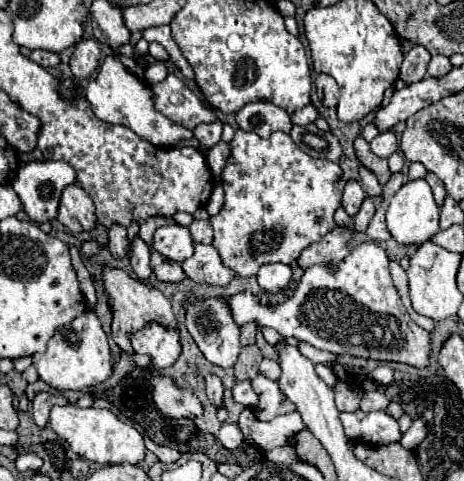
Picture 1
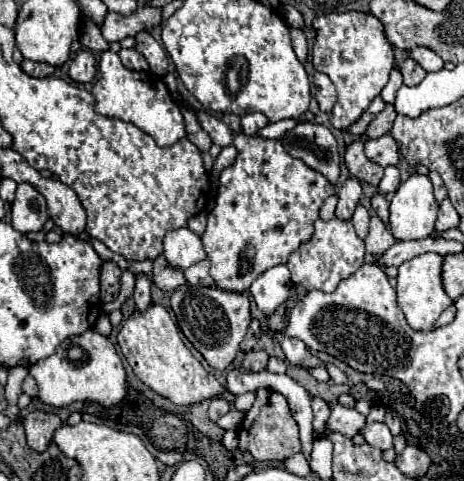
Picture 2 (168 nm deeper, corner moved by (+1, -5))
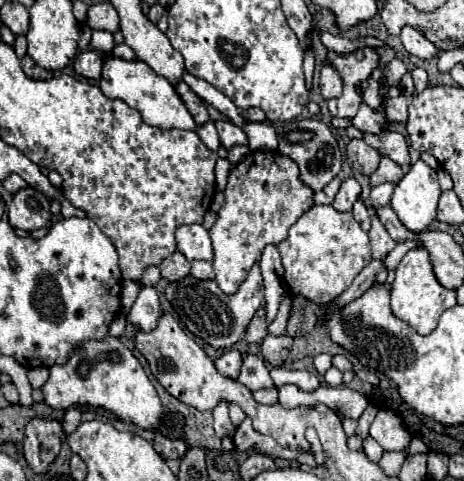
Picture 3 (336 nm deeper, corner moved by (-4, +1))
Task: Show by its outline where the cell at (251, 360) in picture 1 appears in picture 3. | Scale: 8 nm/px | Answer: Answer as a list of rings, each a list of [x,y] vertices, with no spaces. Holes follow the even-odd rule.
[[[266,335],[260,347],[262,347],[264,361],[272,367],[280,367],[290,355],[292,337],[290,335]]]

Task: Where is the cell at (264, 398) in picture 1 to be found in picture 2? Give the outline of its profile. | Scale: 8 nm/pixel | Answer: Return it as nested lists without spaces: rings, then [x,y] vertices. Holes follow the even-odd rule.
[[[257,389],[255,391],[255,403],[245,415],[241,429],[239,429],[239,449],[249,451],[257,461],[283,461],[289,455],[301,451],[297,423],[291,417],[287,399],[271,389]]]

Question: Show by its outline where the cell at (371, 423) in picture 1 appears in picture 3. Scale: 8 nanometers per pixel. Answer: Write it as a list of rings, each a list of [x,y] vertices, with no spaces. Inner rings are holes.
[[[380,409],[370,425],[370,435],[382,445],[384,451],[406,451],[412,435],[402,423],[402,417],[392,409]]]

